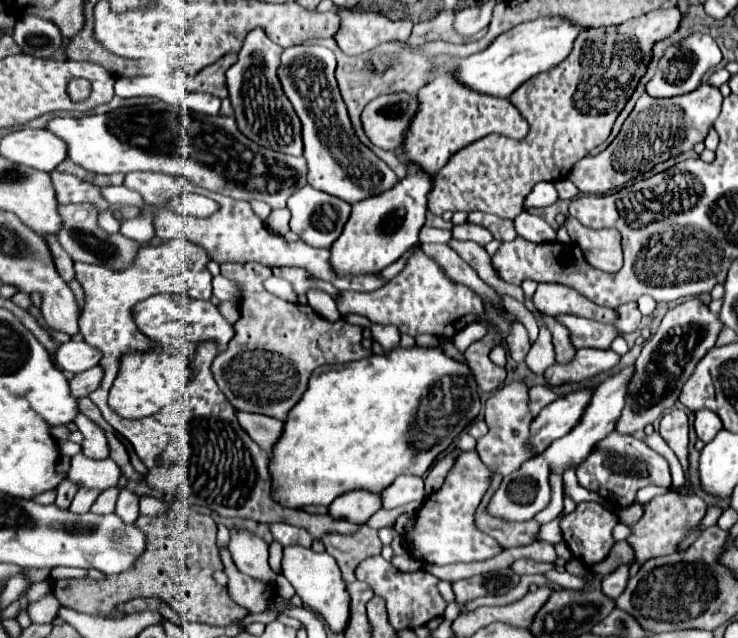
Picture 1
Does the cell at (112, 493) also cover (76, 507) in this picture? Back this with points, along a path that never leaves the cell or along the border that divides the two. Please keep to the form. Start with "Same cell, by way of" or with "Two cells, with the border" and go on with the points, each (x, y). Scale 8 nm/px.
Two cells, with the border (91, 512), (92, 505), (98, 500), (98, 497), (103, 492)

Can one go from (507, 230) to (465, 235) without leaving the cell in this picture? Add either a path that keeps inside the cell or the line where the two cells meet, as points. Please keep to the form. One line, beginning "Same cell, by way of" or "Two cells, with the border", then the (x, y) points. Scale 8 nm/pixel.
Two cells, with the border (467, 222), (486, 227), (492, 233), (494, 239)

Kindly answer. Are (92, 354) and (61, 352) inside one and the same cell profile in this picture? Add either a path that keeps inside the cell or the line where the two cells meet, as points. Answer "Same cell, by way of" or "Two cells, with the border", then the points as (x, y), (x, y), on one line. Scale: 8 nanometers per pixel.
Same cell, by way of (77, 354)

